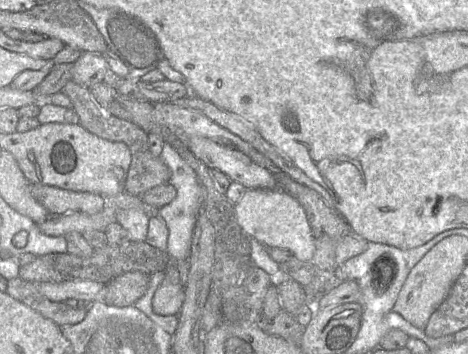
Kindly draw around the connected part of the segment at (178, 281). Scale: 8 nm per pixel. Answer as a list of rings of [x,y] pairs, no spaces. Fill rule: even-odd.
[[[171,261],[164,271],[164,280],[154,293],[153,311],[162,316],[178,315],[183,301],[182,267],[179,271]]]

